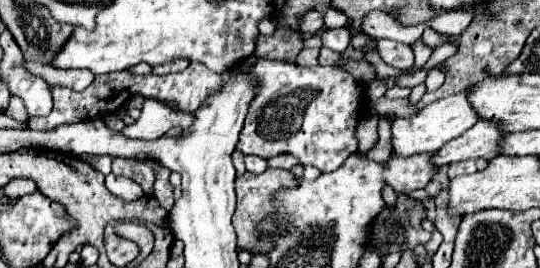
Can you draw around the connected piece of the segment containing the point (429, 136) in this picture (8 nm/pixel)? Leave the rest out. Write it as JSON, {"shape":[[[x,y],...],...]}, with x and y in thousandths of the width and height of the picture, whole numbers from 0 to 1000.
{"shape":[[[872,325],[791,392],[783,414],[776,414],[761,444],[731,444],[728,481],[724,481],[728,489],[728,526],[724,526],[728,563],[746,586],[783,571],[783,563],[809,563],[828,526],[857,504],[869,474],[891,451],[891,437],[883,429],[883,414],[876,414],[876,392],[869,384],[869,347],[872,347]]]}

